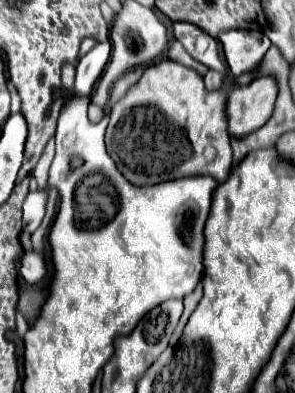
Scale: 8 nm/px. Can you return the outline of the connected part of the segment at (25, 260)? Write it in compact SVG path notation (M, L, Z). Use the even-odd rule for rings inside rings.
M28 252L22 256L20 262L20 274L28 284L36 284L46 276L46 264L44 264L44 256L36 254L36 252Z

